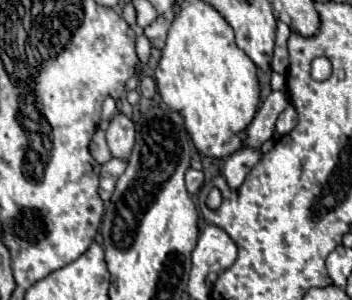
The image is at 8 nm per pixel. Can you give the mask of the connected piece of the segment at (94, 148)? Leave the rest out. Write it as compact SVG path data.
M103 120L103 122L99 124L99 128L97 128L97 132L93 134L91 146L89 146L91 156L93 156L99 164L103 164L103 162L107 162L107 160L111 158L111 152L109 152L107 142L105 142L105 128L107 128L107 122Z

